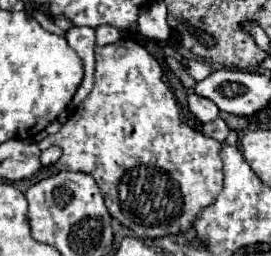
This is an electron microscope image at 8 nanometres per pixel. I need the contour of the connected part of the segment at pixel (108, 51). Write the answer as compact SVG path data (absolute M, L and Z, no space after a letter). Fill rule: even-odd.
M122 40L108 46L96 46L94 52L96 72L92 92L56 134L50 134L40 142L40 150L60 146L64 154L56 162L56 168L90 174L108 198L116 198L116 204L106 204L110 216L130 228L138 238L154 240L164 234L188 232L196 214L210 206L222 190L224 174L218 156L222 144L180 122L174 92L162 82L160 64L140 44L134 40Z

